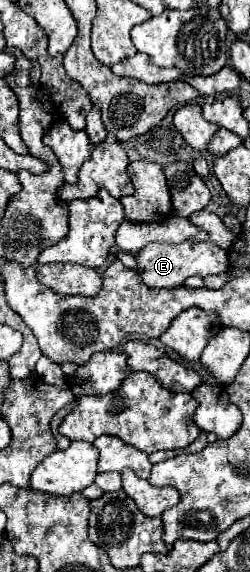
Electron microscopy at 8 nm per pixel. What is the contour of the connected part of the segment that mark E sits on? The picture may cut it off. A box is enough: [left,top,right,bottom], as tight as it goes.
[136,241,228,289]

